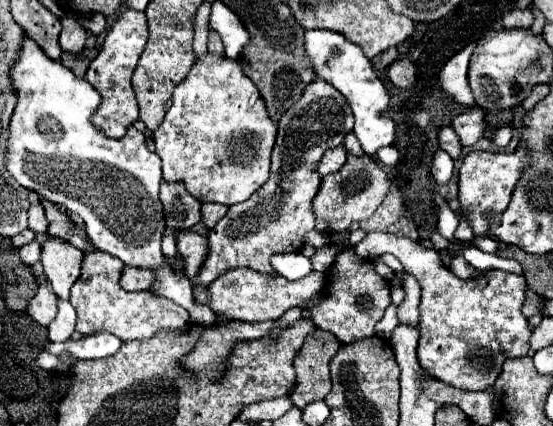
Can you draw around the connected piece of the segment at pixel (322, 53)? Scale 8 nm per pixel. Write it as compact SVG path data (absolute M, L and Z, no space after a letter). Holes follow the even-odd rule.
M306 30L304 34L304 50L306 56L312 62L314 74L328 84L332 84L342 96L348 100L356 124L354 124L354 134L362 144L362 150L368 156L374 156L378 148L390 146L396 138L396 124L386 116L388 110L388 90L384 88L382 80L376 76L376 70L372 68L372 62L364 56L362 48L358 44L348 42L344 36L332 30ZM382 110L382 112L378 112Z

